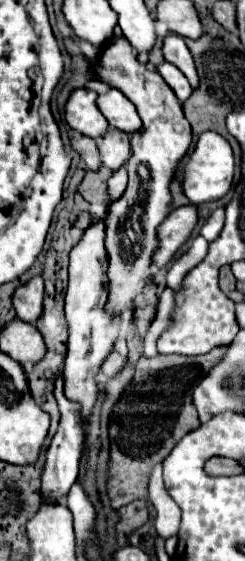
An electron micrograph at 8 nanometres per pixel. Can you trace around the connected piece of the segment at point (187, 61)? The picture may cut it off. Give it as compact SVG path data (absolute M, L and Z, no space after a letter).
M169 34L163 38L163 58L171 64L175 64L189 80L189 84L195 88L199 76L197 76L197 70L195 70L195 64L193 64L193 56L189 52L189 48L185 46L185 40L177 34Z

